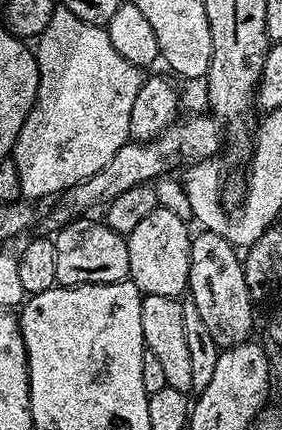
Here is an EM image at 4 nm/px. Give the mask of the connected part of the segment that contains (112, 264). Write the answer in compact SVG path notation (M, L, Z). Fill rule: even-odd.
M93 217L75 219L56 232L53 239L55 245L55 277L63 287L78 287L84 283L120 283L129 279L129 262L127 261L127 238L115 233L104 221L93 220Z

